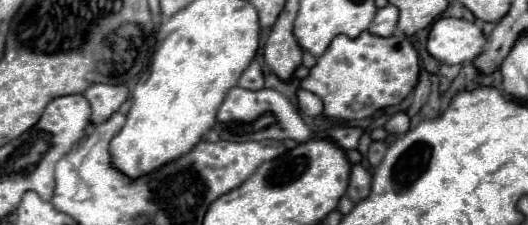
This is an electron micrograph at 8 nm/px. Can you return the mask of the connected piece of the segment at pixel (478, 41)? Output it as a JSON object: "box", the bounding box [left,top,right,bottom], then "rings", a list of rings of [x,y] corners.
{"box":[427,18,485,64],"rings":[[[439,18],[431,26],[431,32],[427,36],[427,50],[433,58],[445,64],[463,64],[475,60],[485,44],[485,36],[481,28],[475,22],[467,22],[465,18]]]}

